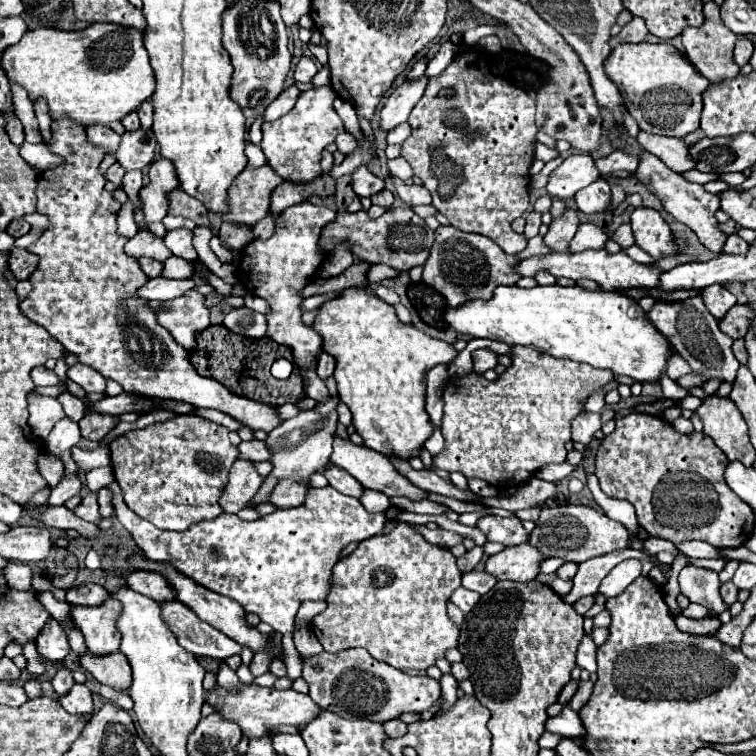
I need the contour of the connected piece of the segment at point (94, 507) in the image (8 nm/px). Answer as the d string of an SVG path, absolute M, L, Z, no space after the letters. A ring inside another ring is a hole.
M88 493L82 503L74 509L74 513L86 521L92 521L92 523L98 523L100 521L100 511L98 511L98 497L96 493Z

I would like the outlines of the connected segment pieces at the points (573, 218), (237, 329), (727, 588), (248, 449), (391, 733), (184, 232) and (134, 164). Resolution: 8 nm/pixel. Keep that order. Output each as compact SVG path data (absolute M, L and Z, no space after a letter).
M566 209L564 215L552 219L550 223L550 229L544 237L546 245L552 249L552 251L566 251L572 237L576 235L576 229L578 229L580 221L578 221L578 213L572 211L572 209Z
M240 307L240 309L232 309L226 315L224 327L228 327L230 331L242 337L262 339L266 335L266 317L248 307Z
M726 581L720 587L720 595L722 595L722 599L726 599L728 605L732 605L738 599L738 587L734 587L732 581Z
M246 441L240 443L240 457L250 459L250 461L270 461L270 449L266 447L264 441Z
M400 719L394 721L386 721L384 723L384 731L388 737L402 737L406 733L406 723L402 723Z
M172 229L172 231L166 231L164 241L166 241L166 247L174 255L178 255L182 259L188 259L188 261L198 259L196 249L192 245L192 231L188 231L188 229Z
M132 131L124 133L118 151L114 153L118 163L126 169L144 169L154 161L154 149L156 149L156 137L152 131Z

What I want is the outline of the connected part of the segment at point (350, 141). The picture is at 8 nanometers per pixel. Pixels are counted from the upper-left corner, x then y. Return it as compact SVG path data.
M342 133L336 137L336 145L338 145L338 151L342 155L350 155L350 151L354 151L354 147L358 147L356 139L350 135L350 133Z

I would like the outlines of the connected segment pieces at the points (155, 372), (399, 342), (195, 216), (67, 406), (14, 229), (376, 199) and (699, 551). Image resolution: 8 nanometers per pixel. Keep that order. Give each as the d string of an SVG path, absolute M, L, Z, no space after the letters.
M52 119L52 137L46 145L54 155L62 157L62 163L54 169L42 171L38 177L36 211L46 215L50 223L42 231L42 235L32 245L28 245L28 251L38 255L40 263L30 277L32 291L26 299L20 301L20 309L32 323L44 327L54 339L58 339L68 353L78 357L78 363L68 369L68 377L78 383L86 393L104 393L106 379L112 379L120 383L126 393L138 393L154 399L186 401L194 407L210 407L224 411L230 417L252 427L254 431L272 431L274 427L278 427L282 421L278 419L274 407L234 395L226 391L222 383L198 375L188 359L186 349L174 343L174 337L166 329L162 329L162 325L158 325L154 309L148 307L146 299L136 295L136 291L148 281L148 277L142 273L138 261L124 253L128 237L122 237L118 233L116 223L120 203L114 199L112 193L104 189L106 177L100 171L100 163L106 151L102 151L102 147L94 147L86 139L86 127L82 127L80 123L70 123L70 119Z
M348 287L342 297L326 301L314 329L324 339L322 349L338 359L334 371L338 395L352 411L356 433L364 439L364 445L404 461L420 455L424 441L434 433L424 409L426 373L434 365L450 363L458 355L456 349L412 325L400 323L394 307L364 287Z
M182 189L172 191L168 197L170 197L168 215L182 215L182 217L188 217L188 219L196 221L198 225L204 225L204 227L214 229L212 223L208 221L208 211L206 211L206 207L202 207L202 203L198 203L198 199L192 199L192 197L186 195Z
M68 391L62 395L58 395L58 401L62 403L62 407L64 407L64 411L66 411L66 415L72 419L72 421L80 421L82 417L84 417L84 413L86 413L86 409L84 409L84 403L78 399L78 397L74 397L74 395L70 395Z
M14 219L14 223L10 223L10 227L6 227L6 233L12 235L14 239L26 235L28 231L30 231L30 223L26 223L24 219Z
M384 189L382 193L372 195L370 199L372 199L374 205L380 205L380 207L384 207L384 209L390 209L390 207L392 207L392 201L394 201L394 195L392 195L388 189Z
M686 541L686 543L680 543L680 545L674 545L678 551L682 551L686 557L706 557L706 559L712 559L712 557L720 557L718 551L708 545L708 543L702 543L702 541Z

